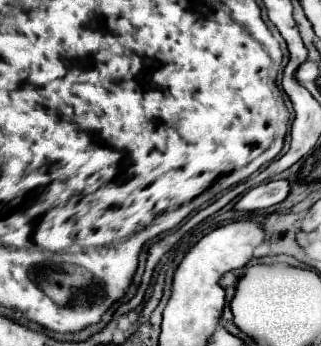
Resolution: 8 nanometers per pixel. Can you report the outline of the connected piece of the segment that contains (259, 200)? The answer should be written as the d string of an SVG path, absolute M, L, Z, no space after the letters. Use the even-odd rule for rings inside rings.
M280 179L280 181L266 181L254 189L250 189L248 193L244 193L238 203L234 205L234 209L238 211L258 211L258 209L266 209L272 207L280 201L286 199L286 195L290 193L290 185Z

